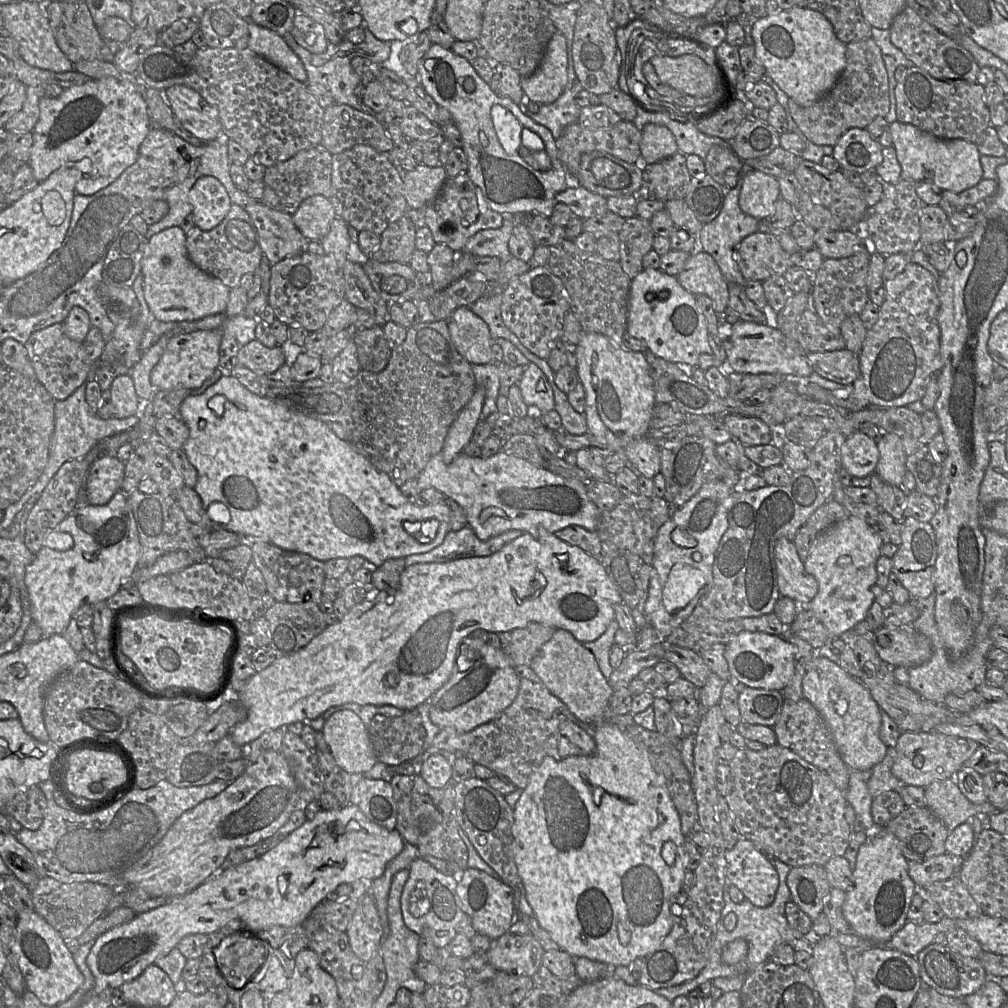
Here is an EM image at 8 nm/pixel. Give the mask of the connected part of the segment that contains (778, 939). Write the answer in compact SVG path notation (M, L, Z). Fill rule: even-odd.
M769 857L769 859L779 875L779 887L777 889L774 901L767 907L757 907L747 899L741 903L734 903L729 895L729 885L732 883L726 882L723 892L724 908L722 909L717 924L717 934L710 950L709 960L700 973L690 980L690 984L699 986L701 983L712 981L715 978L734 977L740 974L748 975L748 973L755 967L761 966L765 962L770 961L769 958L777 946L782 944L788 944L791 946L791 942L805 936L799 931L793 929L788 924L785 916L786 903L791 900L791 892L787 885L787 876L792 867L775 857ZM729 913L735 913L737 917L736 926L732 931L728 931L724 926L724 918ZM738 938L742 938L748 942L748 953L746 959L736 965L728 965L722 960L722 950L726 944Z

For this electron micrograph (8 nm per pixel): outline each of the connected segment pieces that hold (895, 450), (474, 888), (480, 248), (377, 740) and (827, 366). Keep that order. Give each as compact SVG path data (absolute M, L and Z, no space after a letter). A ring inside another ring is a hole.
M885 433L878 441L879 460L875 472L881 480L897 487L902 487L902 481L907 472L902 438Z
M468 868L462 871L458 877L456 893L461 910L471 919L476 932L491 940L500 938L516 920L513 889L482 870Z
M504 215L500 228L480 230L468 239L462 251L478 257L497 257L506 263L513 257L509 251L508 243L517 218L519 217Z
M415 709L399 717L374 715L367 730L377 761L389 767L411 761L423 751L426 731Z
M847 349L809 352L807 360L815 373L842 385L852 385L860 375L859 355Z

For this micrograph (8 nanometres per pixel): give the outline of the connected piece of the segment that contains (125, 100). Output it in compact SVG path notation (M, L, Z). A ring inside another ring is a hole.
M114 77L89 79L82 85L64 89L57 97L44 96L39 101L39 109L39 119L32 131L31 155L27 162L35 179L41 182L59 168L75 167L82 173L75 184L75 192L85 196L107 187L136 162L140 145L151 128L147 104L138 88L129 81Z

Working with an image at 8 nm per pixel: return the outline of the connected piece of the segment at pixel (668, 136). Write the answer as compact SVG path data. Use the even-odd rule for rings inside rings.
M646 124L641 134L641 164L656 163L678 152L673 133L663 125Z

